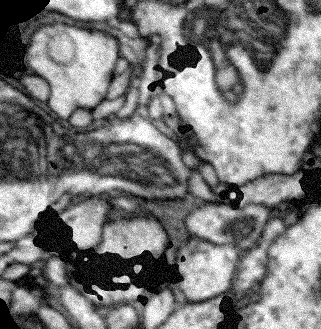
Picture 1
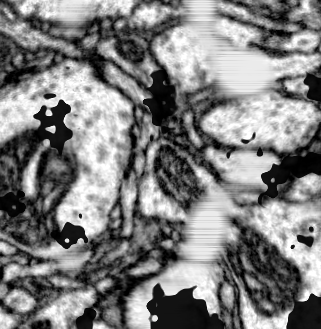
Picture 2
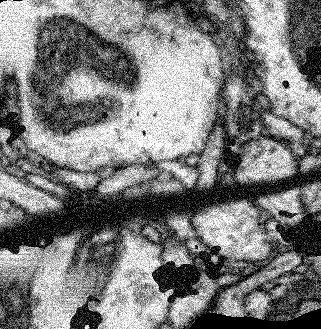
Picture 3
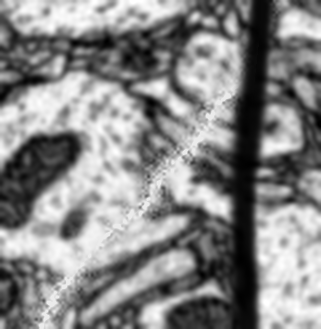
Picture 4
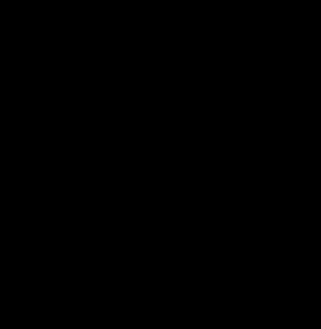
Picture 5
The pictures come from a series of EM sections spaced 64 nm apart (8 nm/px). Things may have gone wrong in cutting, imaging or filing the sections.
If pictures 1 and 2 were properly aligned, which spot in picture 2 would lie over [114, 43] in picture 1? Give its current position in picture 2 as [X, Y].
[105, 293]

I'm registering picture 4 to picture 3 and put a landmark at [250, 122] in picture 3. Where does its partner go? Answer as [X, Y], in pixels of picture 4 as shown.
[160, 58]

